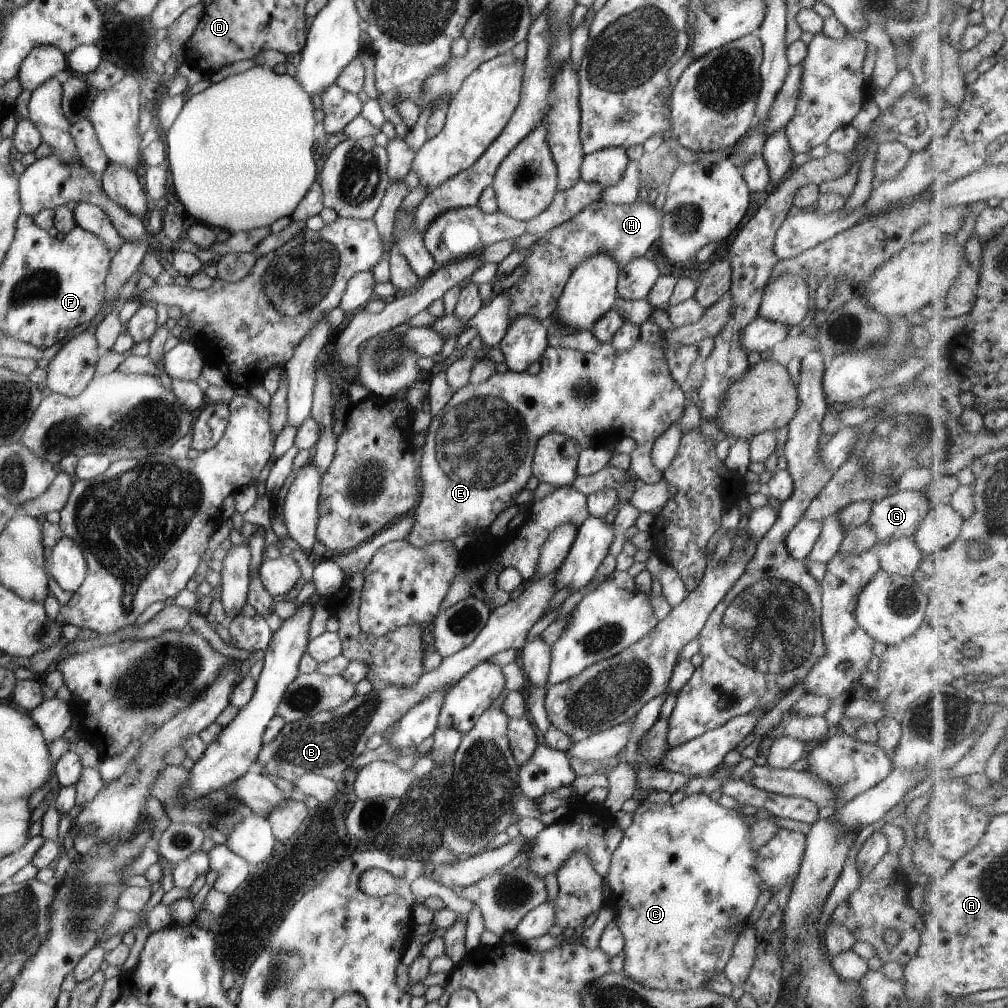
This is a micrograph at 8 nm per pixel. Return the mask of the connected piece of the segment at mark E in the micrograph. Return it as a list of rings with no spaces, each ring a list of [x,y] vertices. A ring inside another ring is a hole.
[[[635,341],[635,344],[627,350],[615,350],[610,342],[599,343],[592,351],[582,353],[578,350],[566,349],[565,347],[552,347],[547,345],[543,354],[539,357],[540,370],[538,374],[530,375],[523,371],[522,373],[514,373],[507,371],[505,373],[493,373],[487,380],[476,385],[465,385],[458,388],[447,400],[447,403],[435,414],[426,430],[425,440],[422,446],[422,455],[420,459],[420,479],[422,480],[422,489],[419,496],[419,504],[414,510],[410,531],[404,536],[403,540],[407,541],[415,548],[432,543],[433,541],[448,540],[452,541],[460,534],[468,535],[473,538],[478,537],[481,533],[490,530],[496,523],[496,516],[513,505],[511,499],[524,489],[525,482],[532,475],[531,463],[536,440],[545,433],[561,433],[569,438],[575,439],[582,448],[601,448],[609,446],[617,442],[622,437],[628,436],[635,442],[635,448],[628,454],[629,470],[635,474],[635,478],[639,478],[642,483],[651,484],[662,479],[662,472],[655,468],[650,460],[650,452],[655,440],[658,436],[669,428],[670,424],[679,421],[683,414],[684,408],[687,406],[685,395],[680,389],[673,377],[670,375],[670,368],[667,366],[664,352],[661,347],[656,344],[642,343]]]

